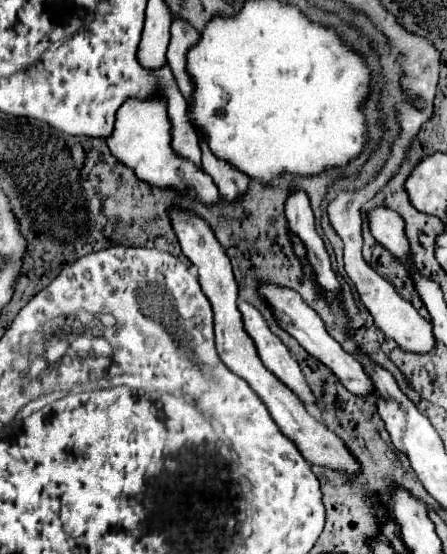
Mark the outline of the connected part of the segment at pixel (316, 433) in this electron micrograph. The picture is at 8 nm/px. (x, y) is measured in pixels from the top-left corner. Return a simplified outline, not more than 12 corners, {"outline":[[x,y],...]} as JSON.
{"outline":[[172,210],[214,308],[222,362],[308,464],[358,472],[344,442],[270,374],[242,328],[232,266],[208,224]]}

